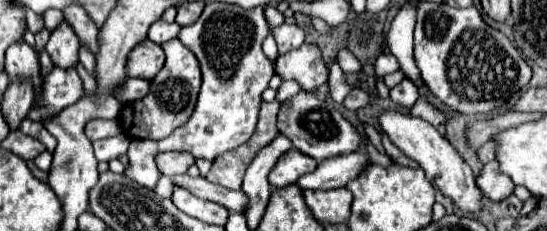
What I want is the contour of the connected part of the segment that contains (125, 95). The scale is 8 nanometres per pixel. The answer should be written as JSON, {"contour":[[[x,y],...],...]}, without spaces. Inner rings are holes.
{"contour":[[[128,77],[123,89],[115,95],[115,98],[118,98],[120,102],[132,102],[132,100],[136,100],[136,98],[149,92],[149,88],[149,80]]]}

